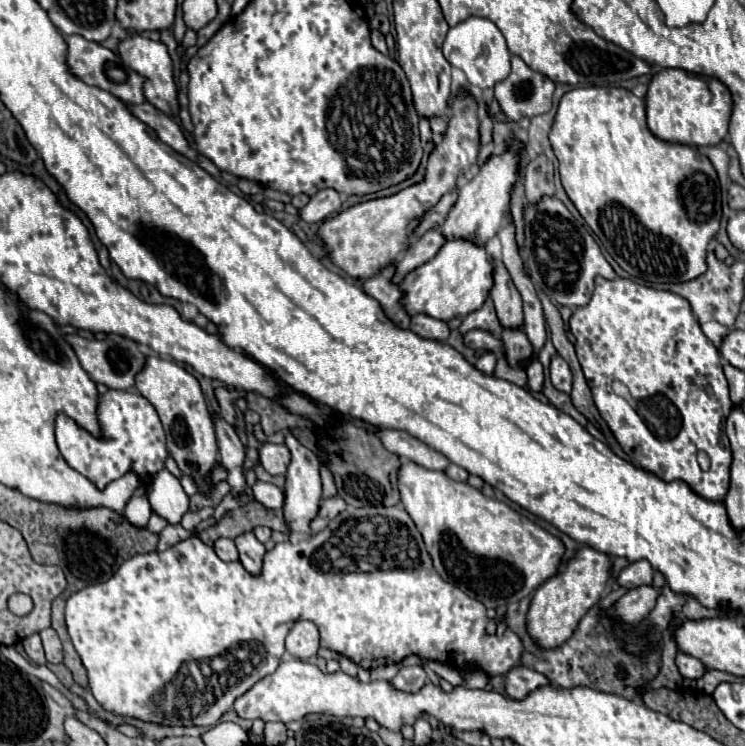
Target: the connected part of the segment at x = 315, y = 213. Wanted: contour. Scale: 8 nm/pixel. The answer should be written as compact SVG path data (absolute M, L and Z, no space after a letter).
M321 189L311 197L311 201L301 209L301 219L307 223L319 223L341 209L341 193L335 189Z

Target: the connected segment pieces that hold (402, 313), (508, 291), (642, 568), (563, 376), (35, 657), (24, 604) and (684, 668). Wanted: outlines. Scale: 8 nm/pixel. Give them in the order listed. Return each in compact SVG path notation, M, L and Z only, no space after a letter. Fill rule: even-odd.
M387 265L383 271L379 271L375 277L365 279L363 283L363 291L367 295L371 295L373 299L377 299L385 311L385 315L399 327L407 329L411 315L405 311L405 307L401 305L403 299L403 291L399 289L399 285L395 285L391 279L395 275L395 265Z
M493 261L495 269L495 285L491 289L491 299L495 303L495 311L499 323L505 329L521 329L523 327L523 309L521 309L521 295L515 289L505 265L501 261Z
M635 561L629 563L619 575L617 575L617 583L625 589L637 589L641 585L651 585L653 581L653 569L649 565L649 561Z
M553 355L549 371L551 371L551 383L555 385L555 389L571 393L571 369L567 361L563 361L563 357L559 355Z
M27 637L23 639L23 647L25 647L25 653L29 655L29 659L35 663L35 665L45 665L45 653L43 653L43 645L41 645L41 639L39 637Z
M19 593L19 595L13 595L9 599L9 609L13 613L17 613L17 615L25 615L29 611L29 607L31 607L31 599L27 595L21 595Z
M679 651L675 663L677 663L677 667L679 667L679 673L681 673L683 677L687 677L687 679L699 679L699 677L705 673L705 665L703 665L699 659L695 659L695 657L687 655L687 653L681 653L681 651Z

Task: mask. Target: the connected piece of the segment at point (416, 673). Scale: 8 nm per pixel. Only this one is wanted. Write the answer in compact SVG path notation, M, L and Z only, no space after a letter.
M403 667L391 683L403 693L419 693L419 689L427 683L427 675L423 667Z

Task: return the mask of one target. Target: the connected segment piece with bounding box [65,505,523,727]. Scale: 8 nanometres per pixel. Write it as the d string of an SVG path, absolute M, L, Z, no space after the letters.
M403 505L371 507L371 509L363 509L363 511L357 507L347 507L347 511L343 511L333 521L329 521L329 525L321 533L317 533L315 537L305 537L305 539L295 541L295 543L289 543L289 541L279 543L279 545L275 545L275 549L267 551L265 561L263 561L263 571L257 577L249 575L239 561L235 561L235 563L221 561L211 545L203 543L197 535L191 535L191 537L179 541L177 545L169 547L163 553L155 551L155 553L135 555L135 557L127 559L111 579L107 579L105 583L89 585L87 589L81 589L79 593L73 593L65 605L67 629L69 629L71 641L75 645L75 651L81 657L83 667L87 669L89 689L91 689L93 697L97 699L97 703L109 713L125 715L125 717L133 717L133 719L141 719L141 721L149 721L149 723L157 723L157 725L169 725L169 727L177 727L177 725L179 727L193 727L193 725L211 727L211 725L217 725L219 719L233 707L237 697L247 693L247 689L251 689L255 683L259 683L263 677L271 675L277 669L277 665L281 663L281 657L285 653L285 637L297 619L313 621L321 631L321 647L345 655L347 659L351 659L353 663L357 663L363 669L377 669L377 667L393 665L393 663L403 661L409 655L417 655L417 657L423 657L429 661L447 663L449 667L455 667L459 671L475 669L475 671L481 671L489 677L495 677L495 675L505 677L513 667L519 665L519 661L523 657L523 641L519 639L519 635L515 631L507 629L507 633L503 633L501 637L487 635L485 627L487 627L489 619L485 613L485 605L481 601L475 601L473 597L467 597L467 593L463 593L459 587L443 581L439 577L439 573L435 573L431 555L425 549L421 533L417 531L413 519L407 515Z

